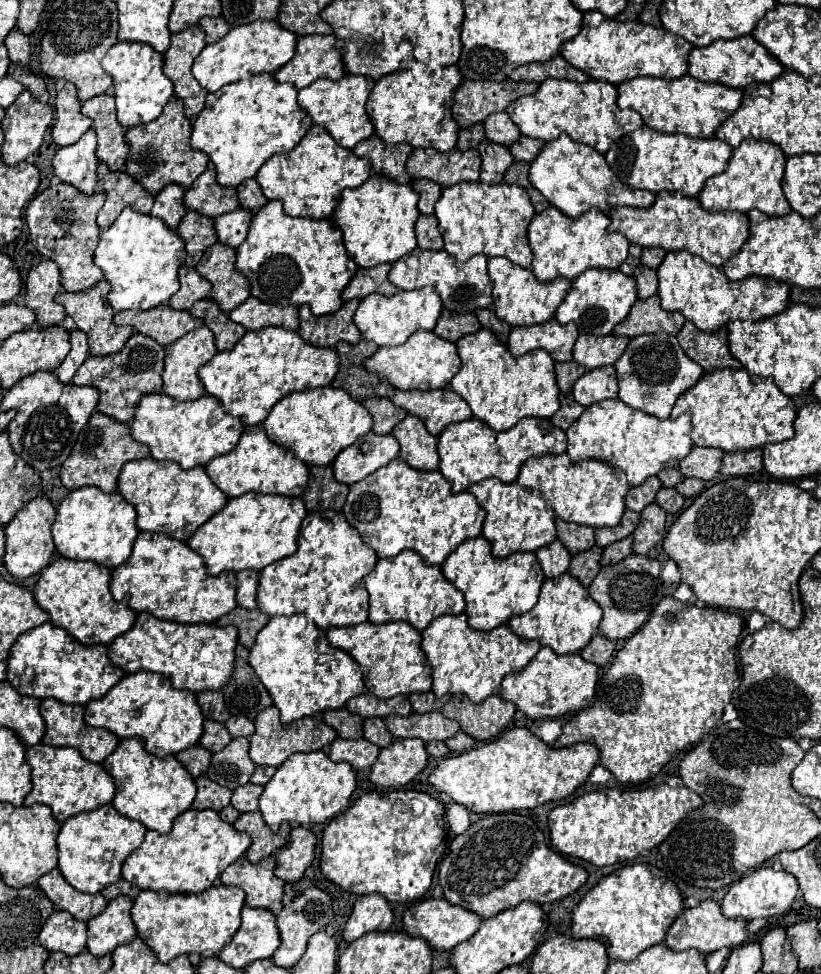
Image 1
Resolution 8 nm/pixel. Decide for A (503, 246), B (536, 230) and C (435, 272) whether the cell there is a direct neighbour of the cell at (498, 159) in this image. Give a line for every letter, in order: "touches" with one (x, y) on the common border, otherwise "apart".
A: touches (490, 183)
B: apart
C: apart

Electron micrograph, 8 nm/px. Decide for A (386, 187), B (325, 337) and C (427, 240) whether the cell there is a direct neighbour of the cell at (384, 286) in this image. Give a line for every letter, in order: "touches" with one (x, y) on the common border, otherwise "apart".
A: touches (376, 265)
B: touches (352, 298)
C: apart

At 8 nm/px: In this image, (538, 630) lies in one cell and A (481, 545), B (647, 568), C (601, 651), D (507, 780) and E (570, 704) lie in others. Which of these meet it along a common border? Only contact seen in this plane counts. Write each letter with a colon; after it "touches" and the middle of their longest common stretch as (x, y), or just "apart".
A: touches (533, 606)
B: touches (598, 604)
C: touches (588, 643)
D: apart
E: touches (560, 653)

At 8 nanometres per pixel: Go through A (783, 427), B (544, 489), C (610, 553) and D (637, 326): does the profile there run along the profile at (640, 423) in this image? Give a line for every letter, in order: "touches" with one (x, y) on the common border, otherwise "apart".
A: touches (691, 423)
B: touches (604, 462)
C: apart
D: apart

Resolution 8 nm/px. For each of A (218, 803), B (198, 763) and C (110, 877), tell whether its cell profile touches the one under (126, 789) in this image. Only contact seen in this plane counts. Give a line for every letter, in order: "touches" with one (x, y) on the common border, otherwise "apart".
A: touches (195, 792)
B: touches (184, 766)
C: touches (128, 817)

